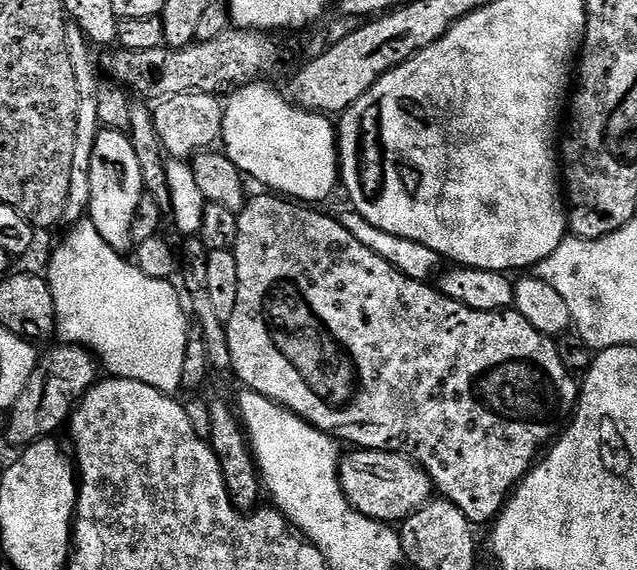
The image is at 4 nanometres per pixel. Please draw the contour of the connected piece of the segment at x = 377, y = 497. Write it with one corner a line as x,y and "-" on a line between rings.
352,450
349,453
340,461
340,485
350,506
366,514
366,518
374,518
381,524
392,526
404,521
433,499
434,489
428,471
408,456
367,450

